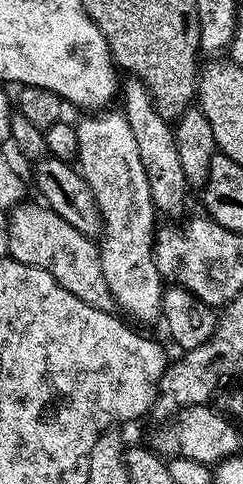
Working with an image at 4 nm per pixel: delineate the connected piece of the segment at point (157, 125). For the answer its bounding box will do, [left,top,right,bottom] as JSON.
[122,79,190,219]

